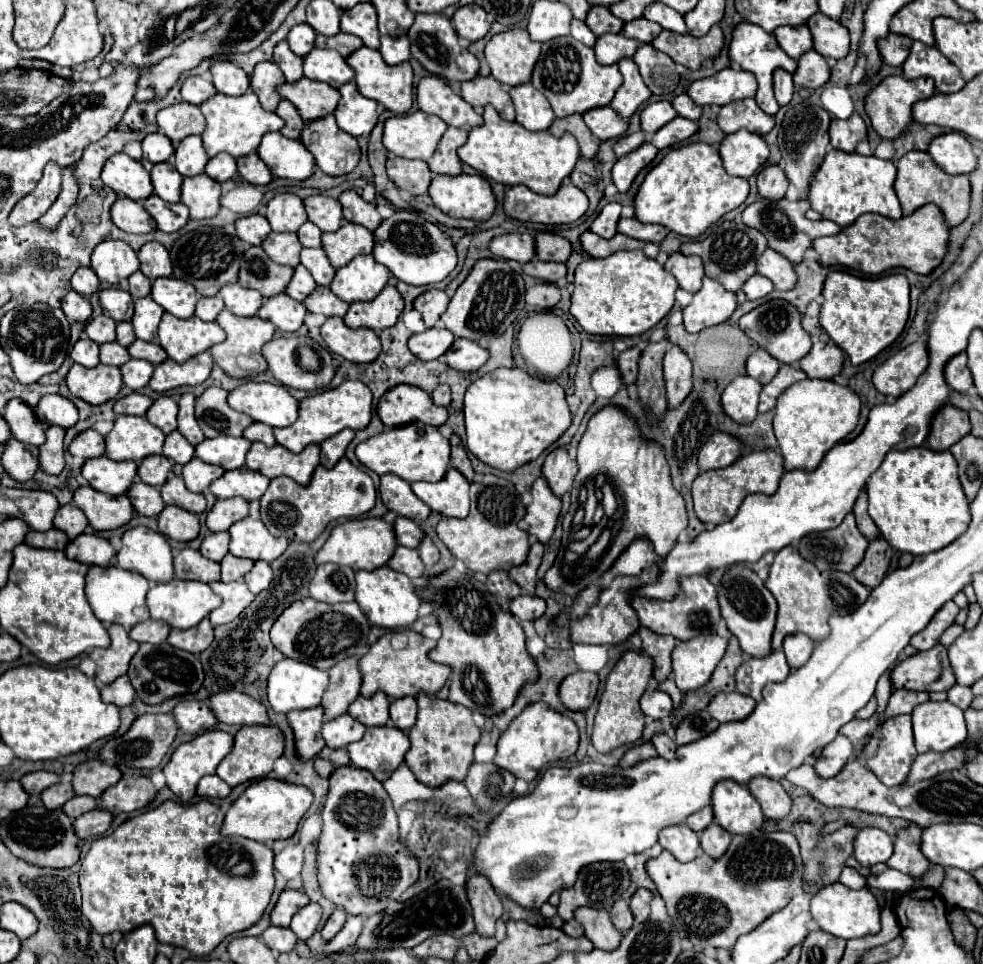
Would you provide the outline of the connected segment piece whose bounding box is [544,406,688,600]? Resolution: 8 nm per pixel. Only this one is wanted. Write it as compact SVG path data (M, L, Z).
M608 406L592 416L578 444L576 462L578 462L578 472L570 490L572 504L568 514L562 520L562 544L552 568L544 576L544 584L550 590L562 592L568 600L574 600L584 590L584 586L588 588L596 580L600 580L602 574L608 568L612 568L612 562L616 562L616 558L636 538L648 538L658 558L666 558L666 554L674 548L680 532L686 530L688 526L684 498L680 498L680 494L676 494L676 488L672 486L672 480L668 474L668 462L664 462L664 450L660 450L656 442L646 442L638 434L634 420L624 416L620 408Z

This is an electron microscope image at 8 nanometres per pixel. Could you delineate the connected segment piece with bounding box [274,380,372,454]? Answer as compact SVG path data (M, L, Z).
M346 380L338 388L308 396L300 402L300 416L288 428L274 428L276 442L286 450L298 454L308 444L322 444L326 438L338 434L344 428L364 430L372 420L372 392L358 380Z

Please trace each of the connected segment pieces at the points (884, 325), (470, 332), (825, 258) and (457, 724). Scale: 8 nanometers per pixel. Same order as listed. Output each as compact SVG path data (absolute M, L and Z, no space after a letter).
M832 270L824 282L824 304L820 308L820 326L840 346L854 366L868 362L888 348L904 330L910 314L910 290L904 274L882 278L858 278L842 270Z
M478 260L468 278L458 286L448 310L442 314L440 324L456 338L482 342L506 332L524 310L524 278L506 260Z
M926 204L914 214L900 220L888 220L876 214L862 214L856 224L842 228L840 234L818 238L814 242L814 250L820 254L820 262L824 262L824 266L840 264L864 274L882 274L892 268L906 268L926 276L944 260L948 242L950 228L944 220L942 210L934 204Z
M418 694L418 720L416 724L408 730L408 738L410 738L410 752L406 754L406 766L414 772L414 776L424 782L430 788L438 788L444 786L446 782L454 780L454 782L464 782L466 774L468 774L468 766L474 760L474 746L480 740L480 728L474 724L472 720L472 712L464 706L456 706L448 700L438 700L438 698L430 698L428 694Z

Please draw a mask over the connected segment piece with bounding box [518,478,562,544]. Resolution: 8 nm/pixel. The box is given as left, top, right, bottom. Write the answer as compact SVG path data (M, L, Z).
M538 478L532 484L530 492L532 492L532 504L526 508L526 516L518 522L518 526L520 530L534 536L538 542L546 544L554 534L562 502L552 494L552 490L548 490L544 478Z

